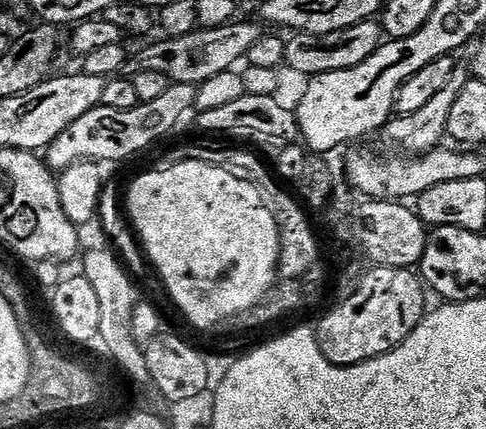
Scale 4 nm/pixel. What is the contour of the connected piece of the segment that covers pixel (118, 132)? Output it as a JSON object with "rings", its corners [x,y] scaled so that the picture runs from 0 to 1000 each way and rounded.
{"rings":[[[360,191],[325,231],[286,238],[280,252],[261,252],[255,261],[202,245],[136,298],[97,343],[91,373],[111,401],[136,396],[150,378],[251,378],[257,368],[321,338],[331,322],[346,319],[372,289],[374,273],[391,254],[401,254],[405,224],[407,203]]]}

